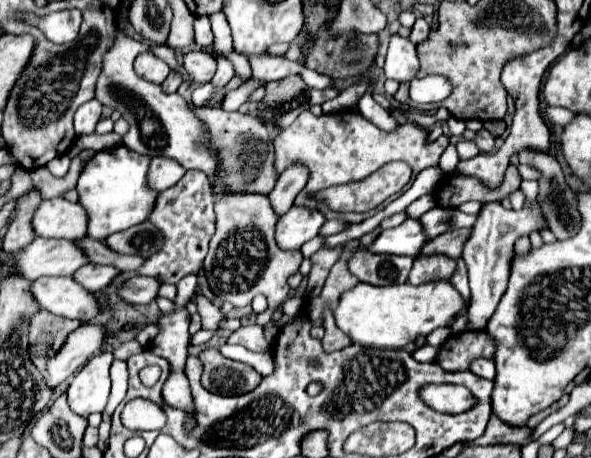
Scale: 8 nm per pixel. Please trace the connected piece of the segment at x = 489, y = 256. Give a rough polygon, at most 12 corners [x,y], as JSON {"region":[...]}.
{"region":[[539,184],[531,206],[481,210],[463,248],[473,298],[469,328],[483,330],[505,294],[517,238],[549,228]]}

